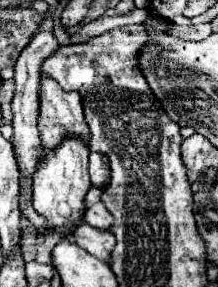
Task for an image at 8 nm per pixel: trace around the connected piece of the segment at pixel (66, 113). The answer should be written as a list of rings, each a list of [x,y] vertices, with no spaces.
[[[42,75],[38,129],[44,149],[54,149],[66,133],[74,133],[88,139],[88,127],[82,113],[80,93],[66,93],[52,77]]]

